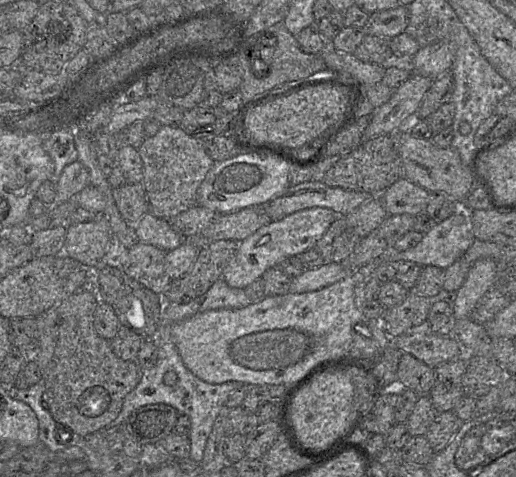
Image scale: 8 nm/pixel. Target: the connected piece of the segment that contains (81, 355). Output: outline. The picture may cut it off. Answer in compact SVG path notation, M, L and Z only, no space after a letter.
M88 288L77 291L55 308L57 315L56 344L53 356L42 372L43 402L53 420L78 435L88 436L110 426L119 415L125 397L139 383L142 369L136 361L124 361L111 349L110 340L100 337L93 327L93 316L99 302L97 294Z

